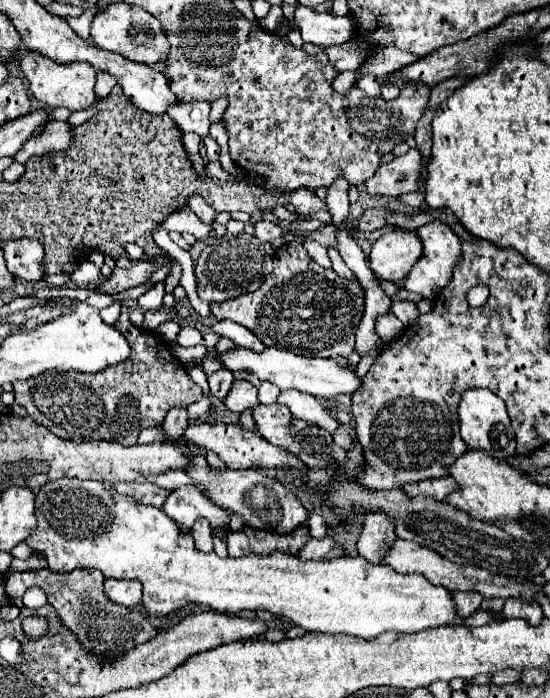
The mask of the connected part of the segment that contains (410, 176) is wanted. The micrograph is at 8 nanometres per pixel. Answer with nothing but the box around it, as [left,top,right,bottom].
[364,149,426,197]

